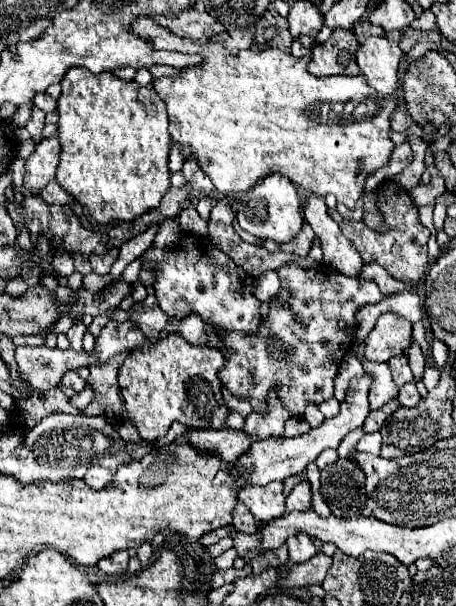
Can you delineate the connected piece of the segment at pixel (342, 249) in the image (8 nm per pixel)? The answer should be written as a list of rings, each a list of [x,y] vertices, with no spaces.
[[[311,196],[305,202],[305,220],[313,226],[315,236],[323,244],[323,262],[335,270],[341,270],[347,276],[359,278],[363,260],[355,246],[341,234],[339,224],[327,214],[327,206],[323,198]]]

